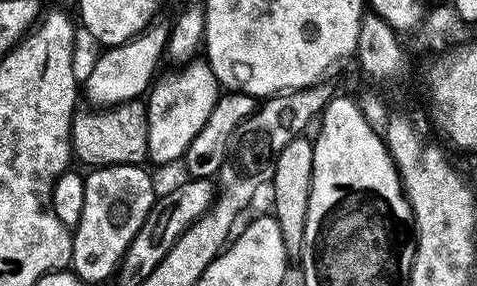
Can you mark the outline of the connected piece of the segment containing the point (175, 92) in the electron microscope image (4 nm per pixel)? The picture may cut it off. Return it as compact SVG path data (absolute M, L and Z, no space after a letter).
M203 60L182 67L181 72L164 76L152 87L147 98L149 107L149 162L157 166L173 166L184 159L195 144L195 136L207 128L211 112L215 112L223 87L213 69Z

